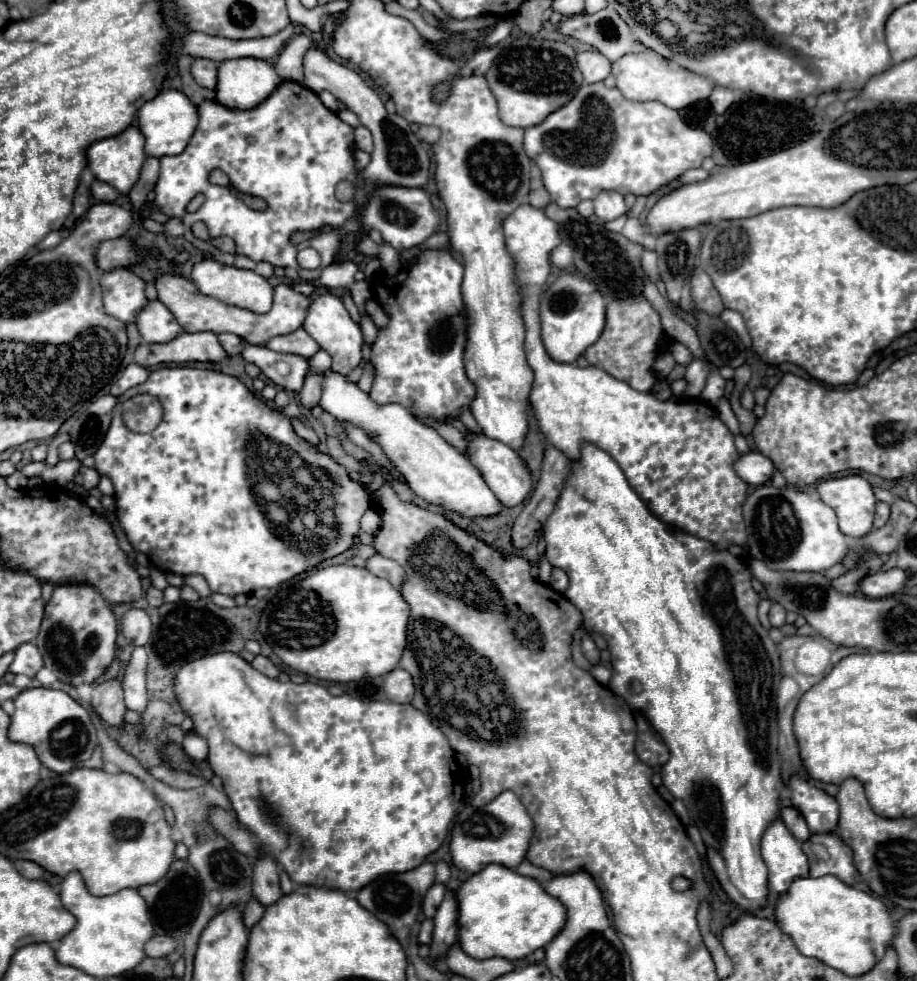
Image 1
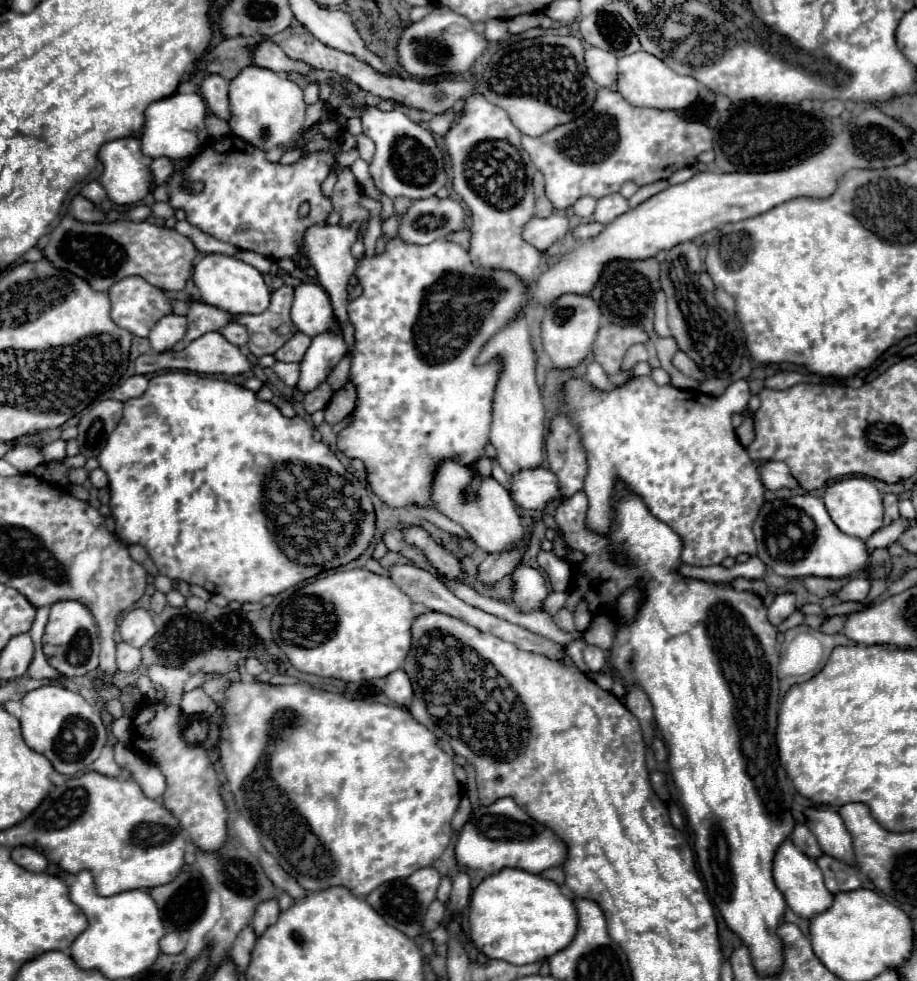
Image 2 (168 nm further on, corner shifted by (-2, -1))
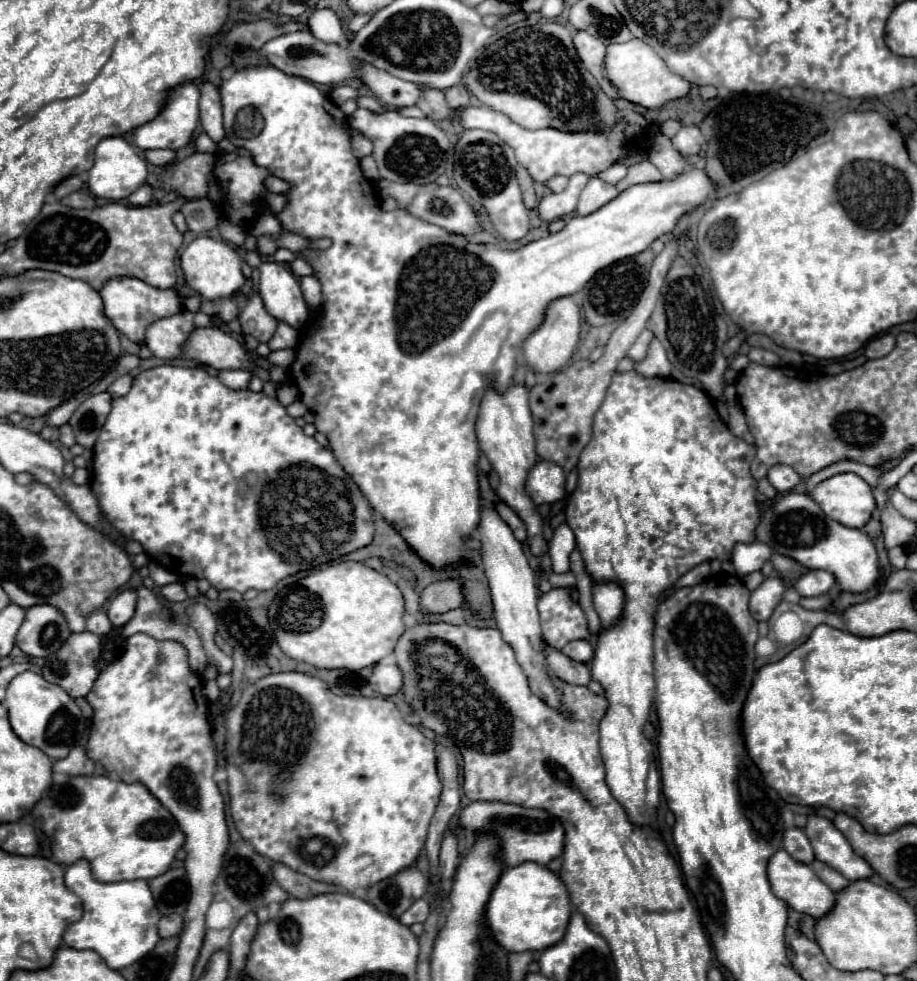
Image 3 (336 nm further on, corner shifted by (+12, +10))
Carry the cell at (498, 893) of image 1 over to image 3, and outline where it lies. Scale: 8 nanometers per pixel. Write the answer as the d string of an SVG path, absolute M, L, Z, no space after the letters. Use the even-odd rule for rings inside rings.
M526 861L518 867L508 867L502 871L486 903L482 923L492 931L492 937L510 953L542 951L562 939L570 913L570 895L560 877L548 867Z

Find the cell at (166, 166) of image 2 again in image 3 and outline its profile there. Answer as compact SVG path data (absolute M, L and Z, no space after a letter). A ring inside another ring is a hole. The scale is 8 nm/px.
M154 149L154 151L146 151L144 157L146 157L146 161L150 161L152 165L166 167L166 165L170 165L170 163L174 161L176 153L170 151L170 149Z

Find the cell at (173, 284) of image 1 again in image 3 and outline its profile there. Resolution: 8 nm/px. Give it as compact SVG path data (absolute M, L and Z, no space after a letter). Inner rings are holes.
M254 293L248 299L248 303L242 309L238 319L240 319L242 335L252 335L260 343L266 343L274 335L276 325L278 325L278 321L266 311L262 297L258 293Z

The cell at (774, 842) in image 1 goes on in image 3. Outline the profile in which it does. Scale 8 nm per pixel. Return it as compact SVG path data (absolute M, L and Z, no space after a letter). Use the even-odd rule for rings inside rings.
M778 849L770 861L768 861L768 881L770 887L774 891L774 895L782 901L786 901L786 905L794 911L806 913L814 919L820 919L822 915L826 915L830 911L830 907L834 905L834 891L830 891L830 887L826 887L810 869L810 865L806 863L798 863L796 859L792 859L784 849Z

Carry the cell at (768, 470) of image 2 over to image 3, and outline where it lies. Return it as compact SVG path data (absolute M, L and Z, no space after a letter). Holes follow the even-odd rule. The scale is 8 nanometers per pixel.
M774 465L774 467L770 467L766 479L768 479L780 493L786 493L786 491L792 491L792 489L798 485L800 475L798 475L792 467L788 467L788 465Z

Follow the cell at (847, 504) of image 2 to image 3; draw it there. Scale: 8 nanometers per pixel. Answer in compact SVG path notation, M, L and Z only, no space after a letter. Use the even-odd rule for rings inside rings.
M838 473L820 481L810 497L830 519L852 529L862 529L876 509L872 487L856 473Z

